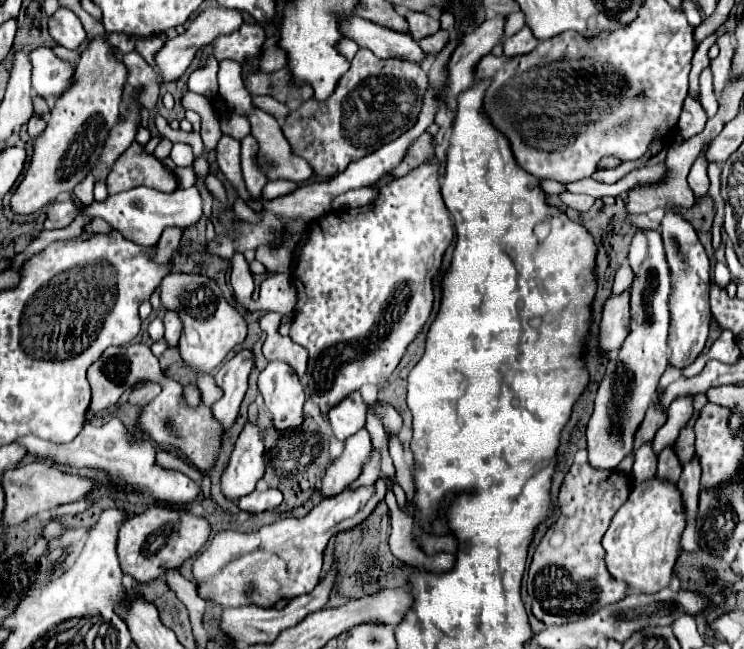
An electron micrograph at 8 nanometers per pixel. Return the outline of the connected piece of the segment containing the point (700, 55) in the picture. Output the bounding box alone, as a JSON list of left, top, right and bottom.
[689,35,716,97]

